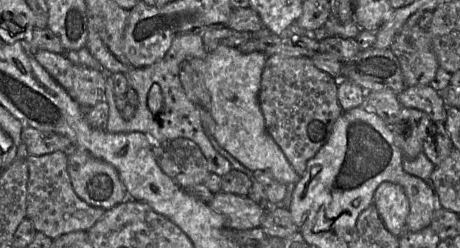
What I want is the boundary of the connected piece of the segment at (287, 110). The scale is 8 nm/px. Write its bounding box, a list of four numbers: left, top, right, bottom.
[259,56,344,175]

